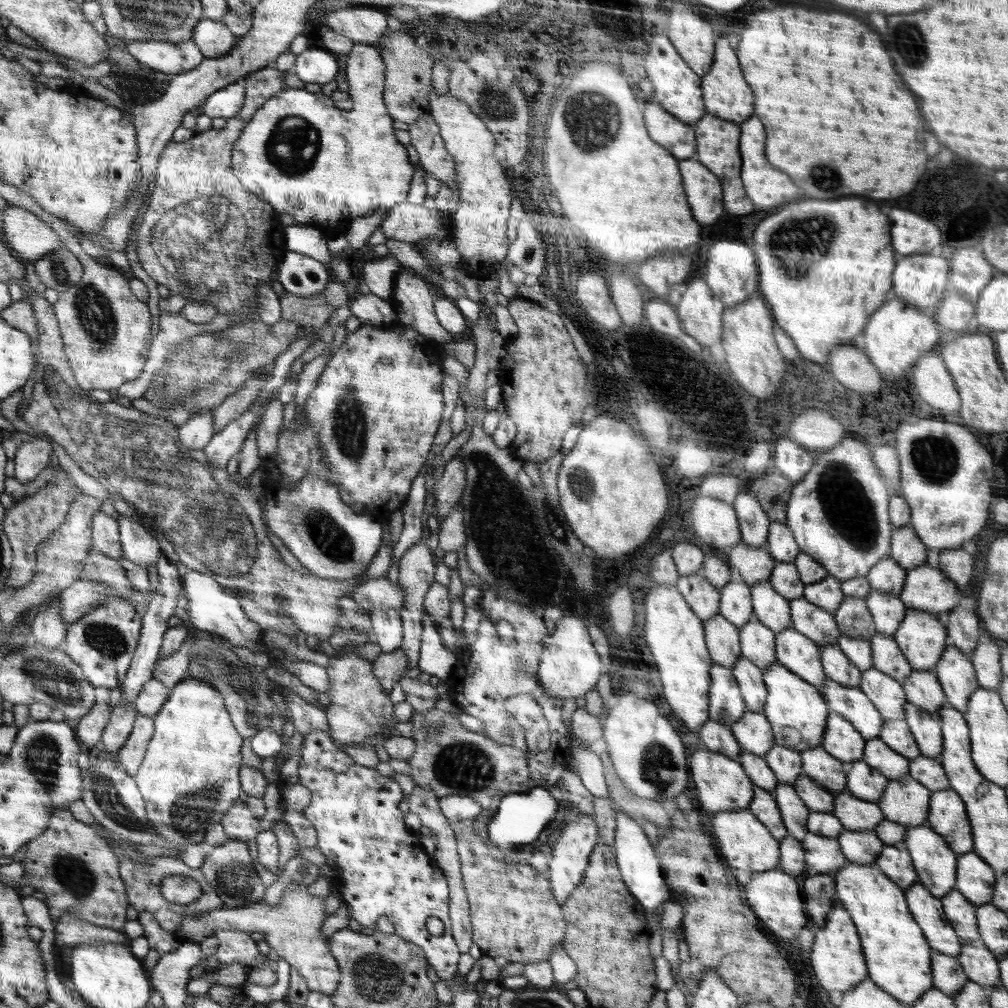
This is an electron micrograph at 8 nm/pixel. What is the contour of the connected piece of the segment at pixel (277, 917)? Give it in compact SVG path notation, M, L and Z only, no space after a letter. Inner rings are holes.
M292 882L284 889L284 894L274 908L266 905L264 898L253 905L226 908L224 905L214 910L207 910L195 916L185 916L178 926L178 937L182 940L200 943L216 930L236 930L244 933L261 933L267 942L291 967L304 977L309 990L317 994L335 993L340 980L340 969L337 960L331 953L327 938L322 936L320 926L327 917L324 912L325 897L310 894L309 886L295 885Z

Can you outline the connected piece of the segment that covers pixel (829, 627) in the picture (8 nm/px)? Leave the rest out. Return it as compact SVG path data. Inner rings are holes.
M804 597L790 600L789 607L794 630L811 638L820 649L830 644L838 645L841 633L833 614L808 602Z

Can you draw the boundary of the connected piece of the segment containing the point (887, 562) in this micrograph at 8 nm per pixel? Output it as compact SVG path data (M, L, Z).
M885 556L867 574L868 582L873 590L887 592L888 594L901 595L907 570L898 566L890 556Z

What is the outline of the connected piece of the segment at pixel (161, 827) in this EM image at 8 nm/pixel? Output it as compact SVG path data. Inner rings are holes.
M196 678L179 681L153 720L154 735L147 744L142 764L133 776L146 804L147 817L168 846L178 848L198 844L205 839L206 831L220 823L224 813L240 799L243 736L233 726L222 696L210 684Z

